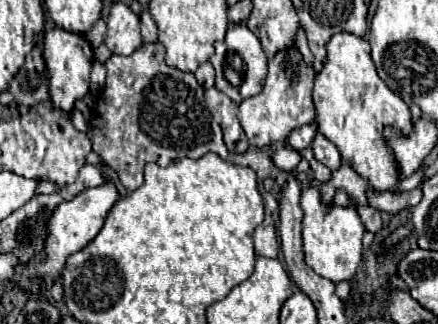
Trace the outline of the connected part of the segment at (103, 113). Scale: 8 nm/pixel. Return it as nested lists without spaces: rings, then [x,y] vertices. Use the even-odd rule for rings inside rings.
[[[160,42],[142,44],[132,56],[110,56],[106,62],[106,88],[102,92],[100,102],[96,104],[94,116],[90,120],[92,126],[92,150],[102,158],[104,164],[116,170],[122,186],[128,192],[134,192],[144,182],[144,166],[148,162],[156,162],[160,166],[168,166],[170,160],[176,158],[202,158],[202,154],[216,152],[224,160],[228,160],[228,150],[224,140],[214,138],[210,130],[212,116],[204,104],[204,90],[196,82],[194,74],[190,74],[190,90],[184,82],[184,72],[178,68],[170,68],[164,62],[164,46]]]

